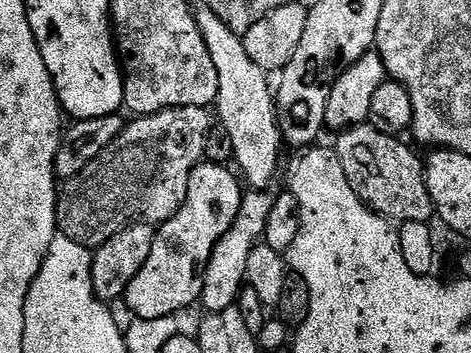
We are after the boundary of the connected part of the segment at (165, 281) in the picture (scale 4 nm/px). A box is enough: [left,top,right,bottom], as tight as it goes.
[124,163,243,320]

